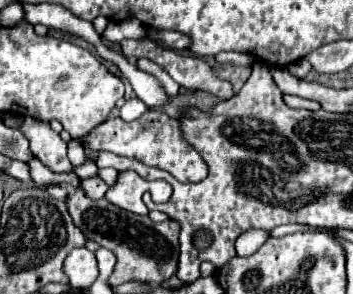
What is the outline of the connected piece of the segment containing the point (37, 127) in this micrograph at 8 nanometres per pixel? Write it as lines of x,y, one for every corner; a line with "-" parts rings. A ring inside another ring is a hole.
23,116
19,126
23,136
29,140
29,148
37,160
41,160
53,172
69,172
73,170
67,158
67,144
61,136
49,126
45,120
37,120
33,116

